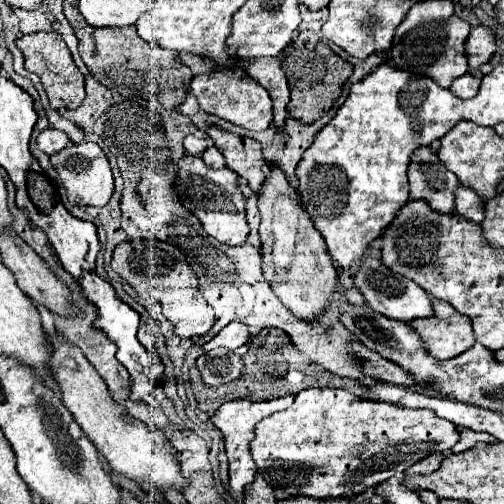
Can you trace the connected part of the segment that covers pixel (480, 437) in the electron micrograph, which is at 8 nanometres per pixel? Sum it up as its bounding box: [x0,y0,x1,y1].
[452,429,494,453]

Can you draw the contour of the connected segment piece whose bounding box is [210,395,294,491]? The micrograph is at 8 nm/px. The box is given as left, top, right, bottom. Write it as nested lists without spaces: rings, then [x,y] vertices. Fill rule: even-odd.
[[[280,397],[280,399],[272,399],[272,401],[260,401],[260,403],[252,403],[252,401],[226,401],[214,415],[212,415],[212,423],[224,433],[226,439],[226,455],[228,455],[228,463],[230,463],[230,487],[236,491],[242,491],[246,485],[252,483],[254,475],[256,475],[256,463],[252,461],[252,453],[250,453],[250,443],[254,437],[254,425],[258,421],[262,421],[264,417],[268,417],[270,413],[282,411],[286,407],[290,407],[294,401],[294,397]]]

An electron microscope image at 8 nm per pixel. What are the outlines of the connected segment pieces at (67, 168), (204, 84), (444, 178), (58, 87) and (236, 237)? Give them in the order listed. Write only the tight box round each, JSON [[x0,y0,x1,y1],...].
[[50,143,114,207],[190,69,272,131],[408,147,458,215],[16,31,86,109],[176,157,248,245]]

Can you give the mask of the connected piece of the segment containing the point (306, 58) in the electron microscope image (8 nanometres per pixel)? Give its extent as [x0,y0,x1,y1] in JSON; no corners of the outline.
[282,31,352,123]

